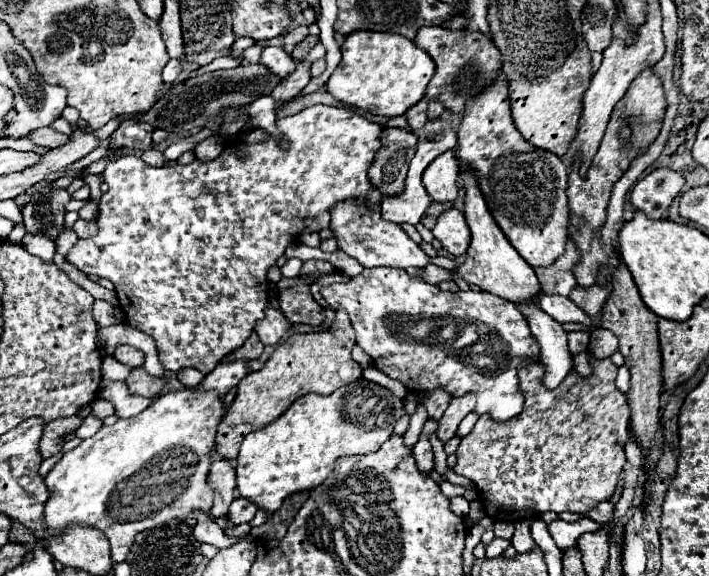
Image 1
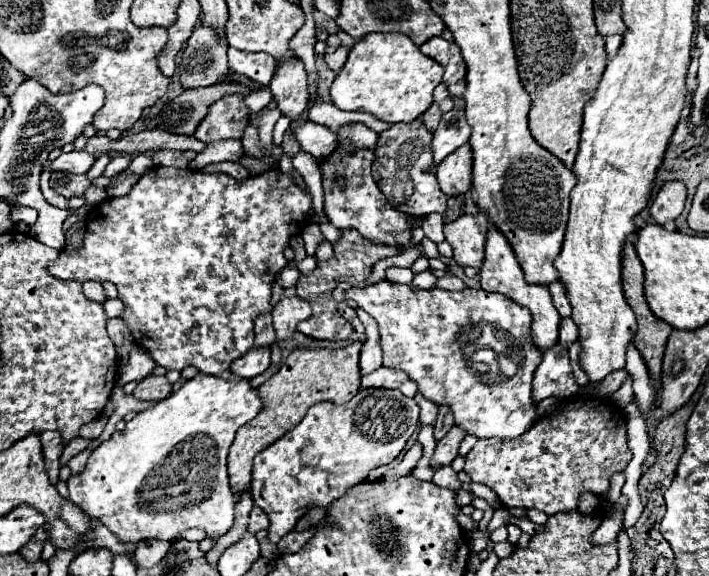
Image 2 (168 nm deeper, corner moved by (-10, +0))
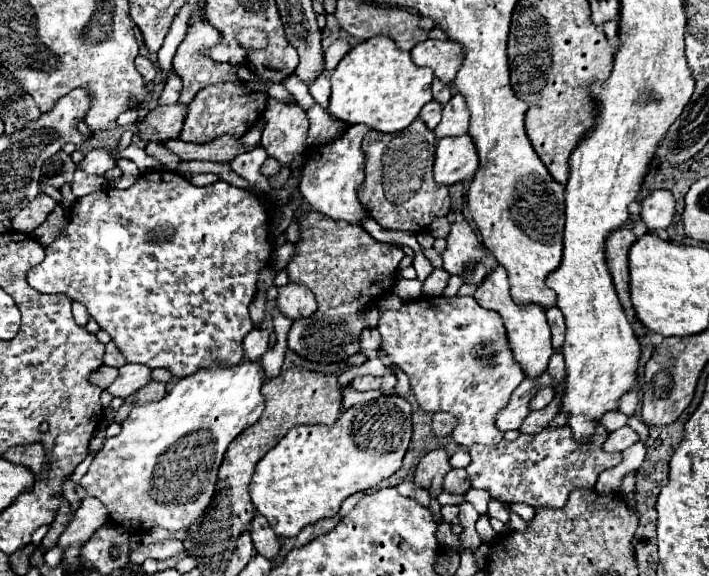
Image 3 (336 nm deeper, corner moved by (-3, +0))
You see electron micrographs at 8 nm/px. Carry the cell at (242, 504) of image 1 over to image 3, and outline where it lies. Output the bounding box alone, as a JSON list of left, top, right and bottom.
[250,515,280,559]

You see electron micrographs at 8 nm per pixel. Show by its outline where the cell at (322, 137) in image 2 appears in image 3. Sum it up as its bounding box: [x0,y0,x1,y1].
[262,97,308,165]

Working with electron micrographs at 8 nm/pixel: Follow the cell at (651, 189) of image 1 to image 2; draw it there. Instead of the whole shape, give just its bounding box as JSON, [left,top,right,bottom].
[649,181,687,225]

